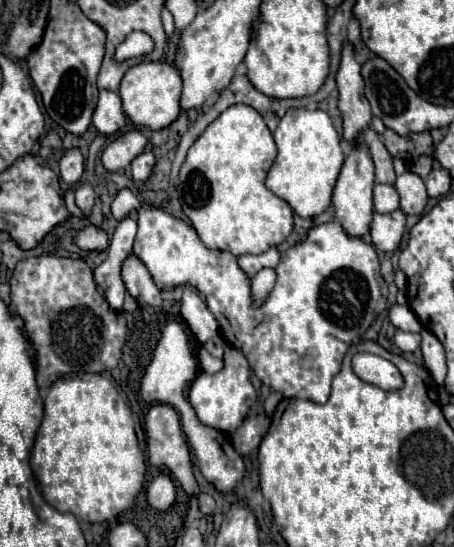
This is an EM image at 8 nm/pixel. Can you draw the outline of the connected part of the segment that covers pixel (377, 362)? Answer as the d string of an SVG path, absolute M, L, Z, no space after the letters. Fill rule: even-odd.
M358 352L352 358L352 368L360 380L374 384L382 390L396 390L404 384L400 370L390 360L370 352Z

